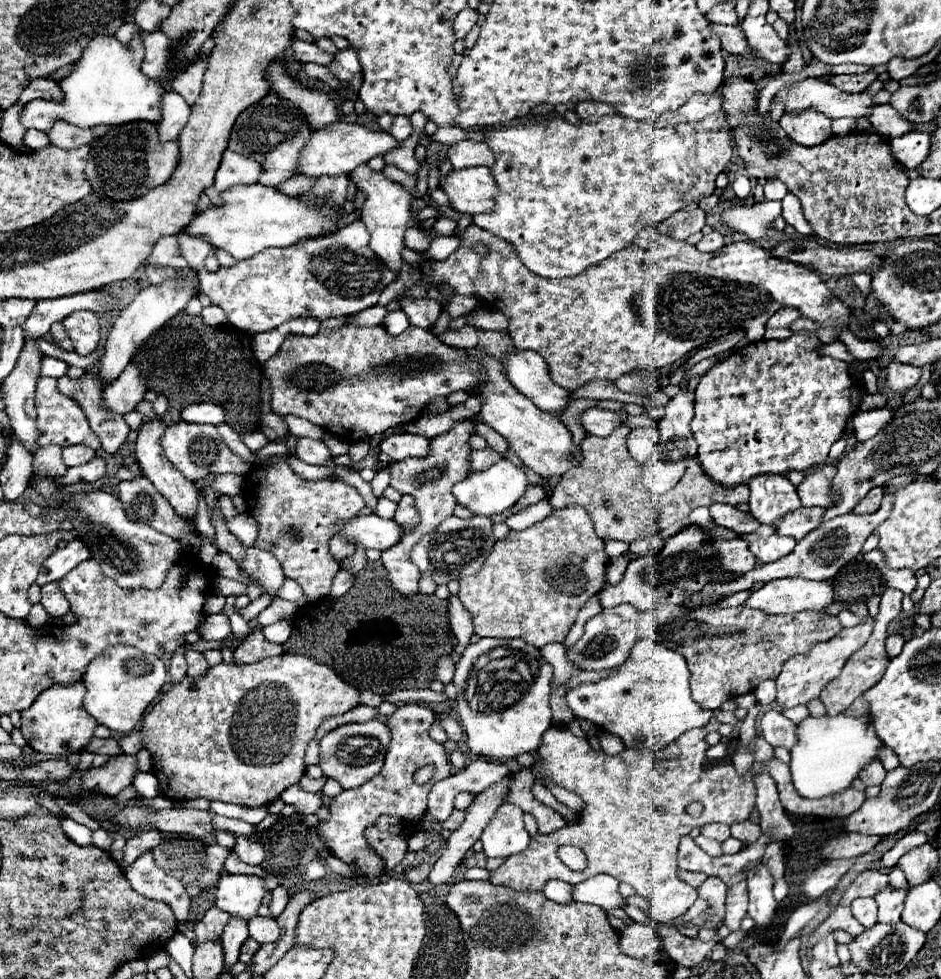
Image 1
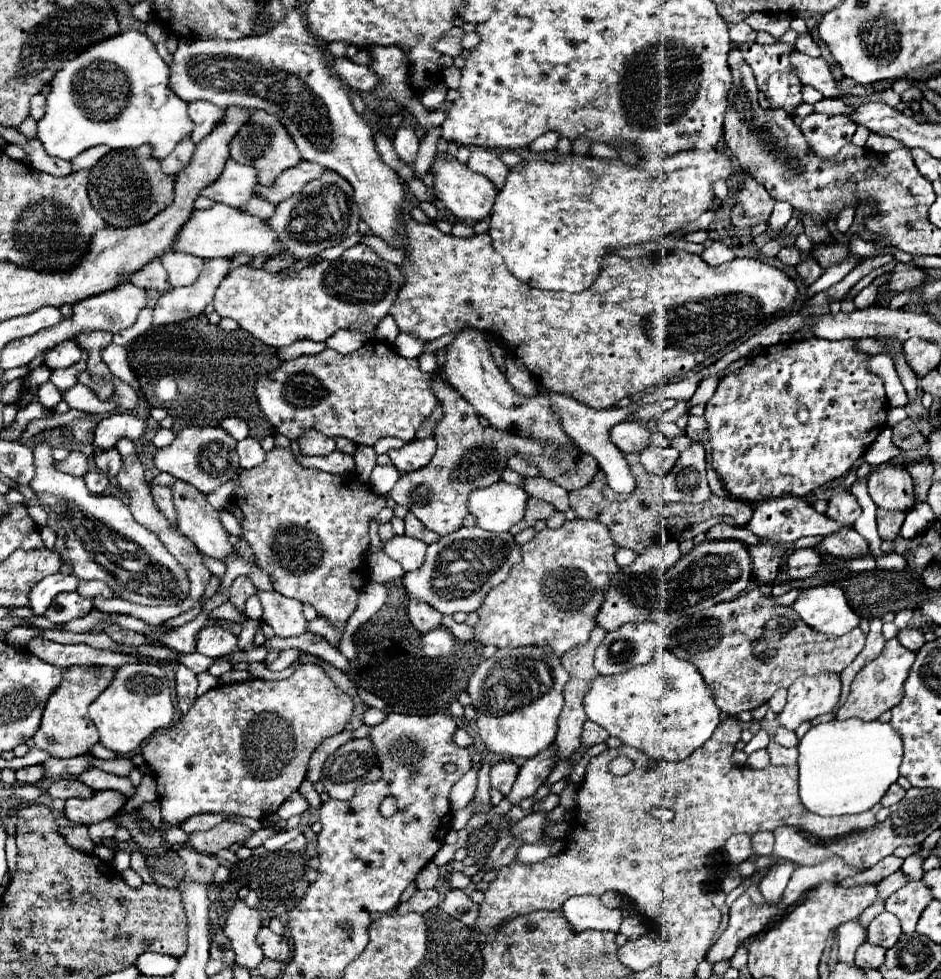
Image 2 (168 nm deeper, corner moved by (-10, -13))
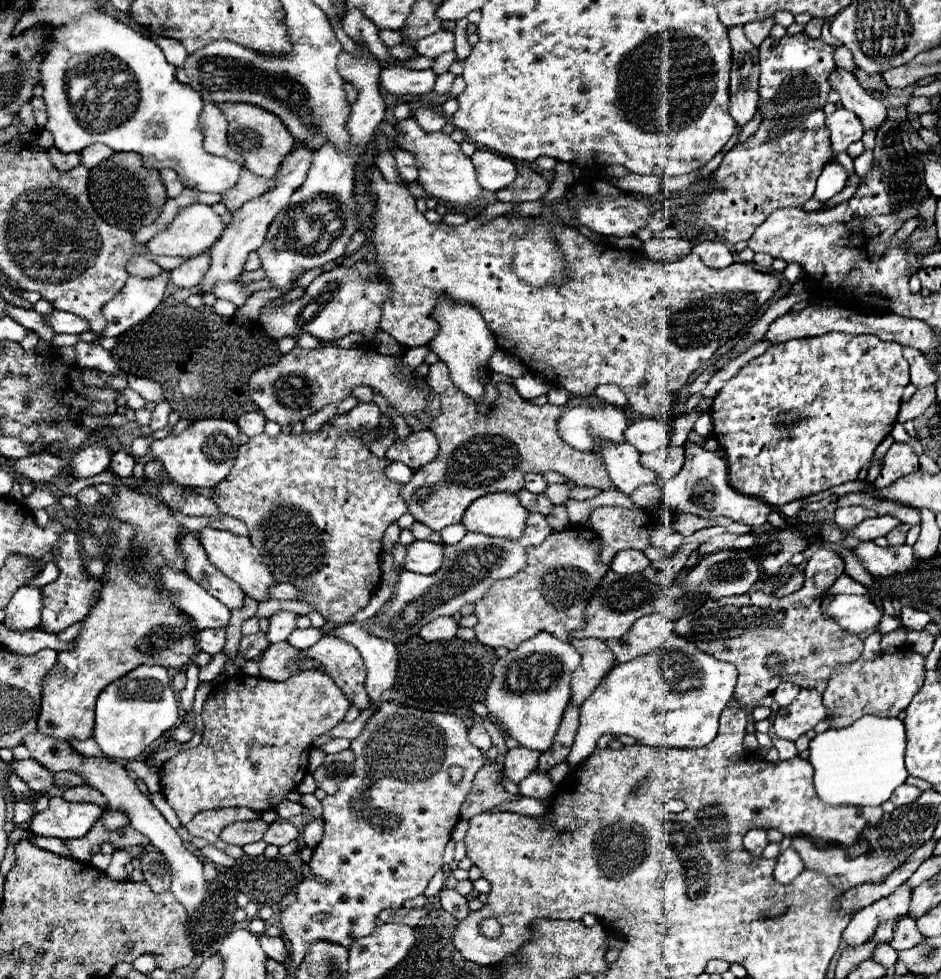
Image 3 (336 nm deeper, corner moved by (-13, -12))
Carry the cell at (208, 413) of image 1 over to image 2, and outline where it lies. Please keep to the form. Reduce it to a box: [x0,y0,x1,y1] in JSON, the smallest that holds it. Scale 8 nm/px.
[219,417,249,441]

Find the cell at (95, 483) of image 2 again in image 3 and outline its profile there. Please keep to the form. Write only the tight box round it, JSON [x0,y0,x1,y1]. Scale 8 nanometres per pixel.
[76,486,102,508]

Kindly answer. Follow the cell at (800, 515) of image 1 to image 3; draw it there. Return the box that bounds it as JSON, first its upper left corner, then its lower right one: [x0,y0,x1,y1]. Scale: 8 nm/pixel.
[854,542,922,576]

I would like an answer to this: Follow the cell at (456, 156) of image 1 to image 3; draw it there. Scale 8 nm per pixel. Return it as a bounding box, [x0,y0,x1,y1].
[472,150,518,192]

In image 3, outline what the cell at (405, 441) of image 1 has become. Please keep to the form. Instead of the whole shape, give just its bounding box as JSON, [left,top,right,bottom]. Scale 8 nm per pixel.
[388,430,438,470]

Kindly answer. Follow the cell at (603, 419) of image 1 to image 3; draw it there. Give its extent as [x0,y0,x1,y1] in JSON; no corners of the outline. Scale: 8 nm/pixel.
[626,418,668,452]

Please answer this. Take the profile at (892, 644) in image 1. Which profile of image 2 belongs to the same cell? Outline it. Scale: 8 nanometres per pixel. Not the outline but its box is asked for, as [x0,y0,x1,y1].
[899,627,925,653]

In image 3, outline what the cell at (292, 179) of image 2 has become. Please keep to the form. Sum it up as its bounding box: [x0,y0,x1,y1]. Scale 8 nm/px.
[222,170,274,212]

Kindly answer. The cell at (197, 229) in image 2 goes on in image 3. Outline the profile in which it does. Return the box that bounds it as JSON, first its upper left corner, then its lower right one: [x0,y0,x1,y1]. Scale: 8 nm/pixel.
[146,204,224,258]

